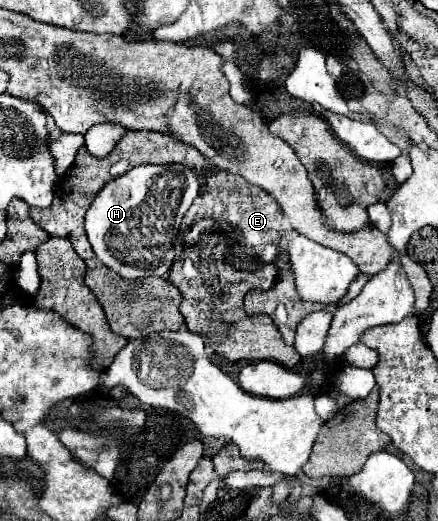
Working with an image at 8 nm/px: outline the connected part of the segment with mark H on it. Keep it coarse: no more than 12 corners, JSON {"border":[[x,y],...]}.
{"border":[[176,163],[134,167],[98,191],[84,229],[124,279],[162,277],[182,203],[200,185]]}

